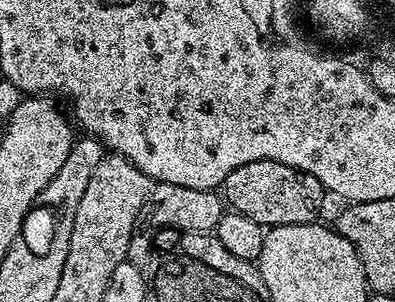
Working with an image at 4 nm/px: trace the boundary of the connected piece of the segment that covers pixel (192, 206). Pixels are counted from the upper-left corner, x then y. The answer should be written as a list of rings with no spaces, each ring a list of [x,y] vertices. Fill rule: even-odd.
[[[155,183],[151,194],[147,197],[147,204],[141,209],[133,225],[133,237],[129,237],[126,262],[146,268],[152,262],[151,234],[161,230],[162,227],[176,227],[176,232],[179,233],[189,231],[211,233],[214,232],[224,213],[225,203],[218,190],[202,191],[201,189],[187,189],[185,185]]]

